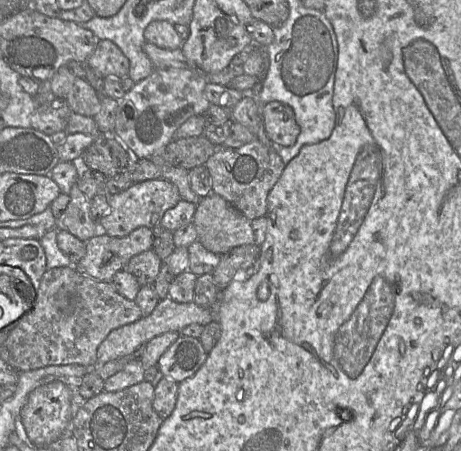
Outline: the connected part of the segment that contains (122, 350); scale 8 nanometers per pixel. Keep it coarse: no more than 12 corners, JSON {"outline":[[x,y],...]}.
{"outline":[[167,297],[150,315],[112,330],[97,364],[133,356],[163,333],[216,320],[213,310]]}

